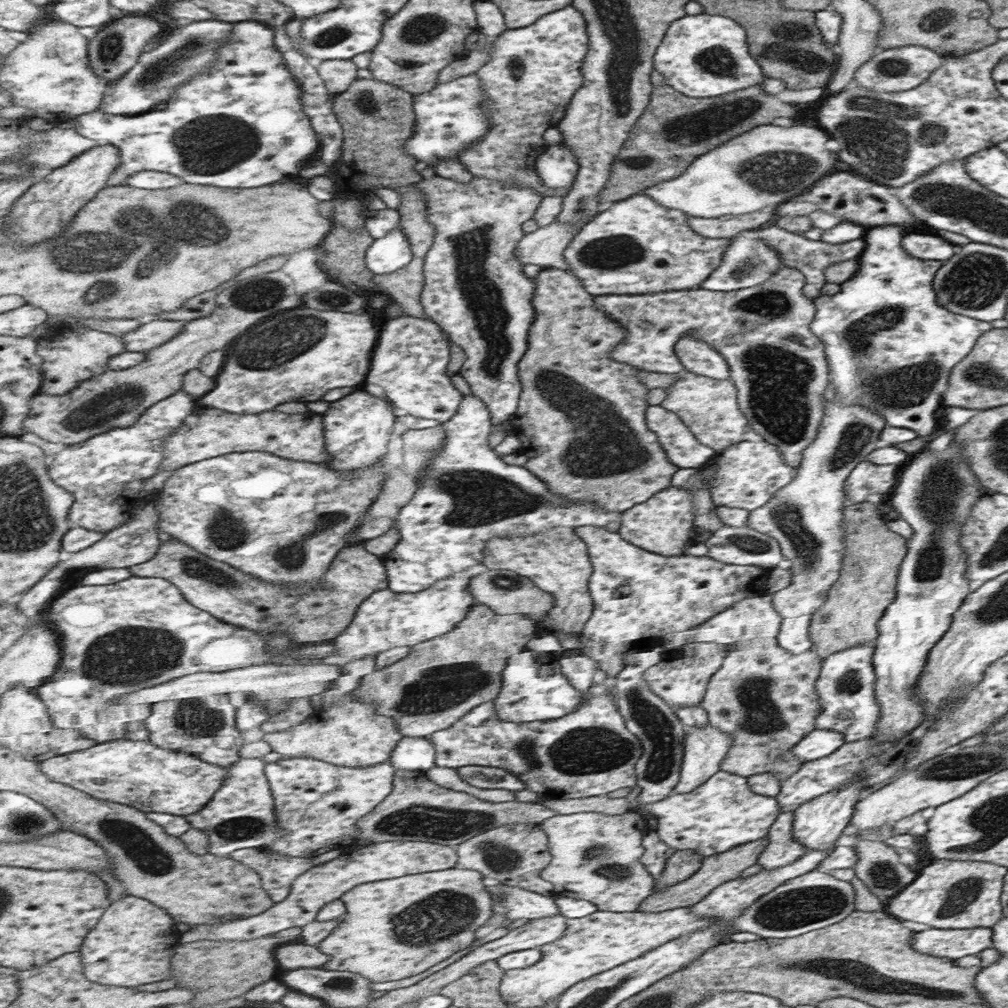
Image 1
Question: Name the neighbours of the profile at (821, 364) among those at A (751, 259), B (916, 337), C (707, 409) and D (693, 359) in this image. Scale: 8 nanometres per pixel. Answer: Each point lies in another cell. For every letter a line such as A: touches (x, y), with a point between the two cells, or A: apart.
A: touches (741, 288)
B: touches (820, 341)
C: touches (736, 400)
D: touches (704, 343)

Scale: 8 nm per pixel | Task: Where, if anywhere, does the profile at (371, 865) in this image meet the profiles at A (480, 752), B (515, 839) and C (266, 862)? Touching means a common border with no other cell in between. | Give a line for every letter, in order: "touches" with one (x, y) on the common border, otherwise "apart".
A: apart
B: touches (456, 857)
C: touches (292, 885)

